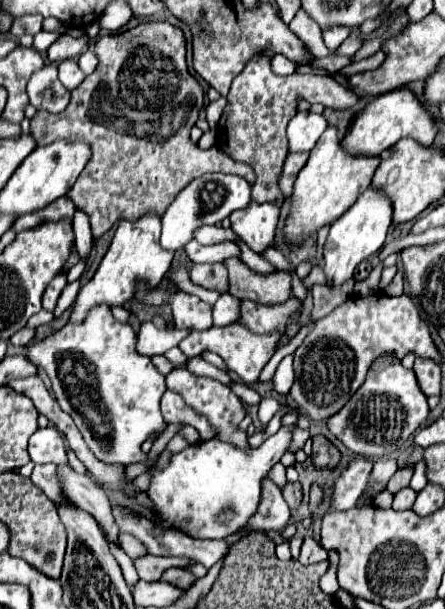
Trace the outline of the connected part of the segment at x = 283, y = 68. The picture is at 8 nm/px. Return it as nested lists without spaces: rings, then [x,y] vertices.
[[[274,54],[270,58],[270,64],[272,64],[272,72],[278,76],[288,76],[296,68],[296,64],[292,64],[292,60],[288,60],[286,56],[280,56],[280,54]]]

